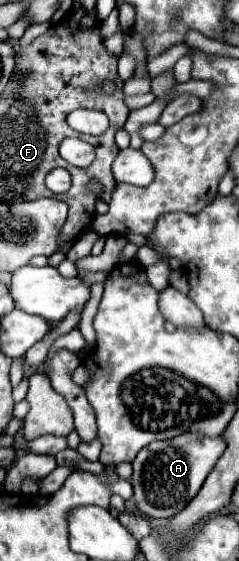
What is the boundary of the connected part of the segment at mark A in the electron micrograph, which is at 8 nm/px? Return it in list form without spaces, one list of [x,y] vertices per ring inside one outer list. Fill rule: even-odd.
[[[195,433],[179,435],[169,441],[153,441],[149,445],[151,455],[143,455],[143,451],[137,453],[133,459],[133,475],[131,483],[135,489],[133,501],[137,509],[147,517],[173,517],[177,515],[187,503],[199,493],[203,481],[215,467],[219,455],[223,453],[223,439],[203,439]]]

